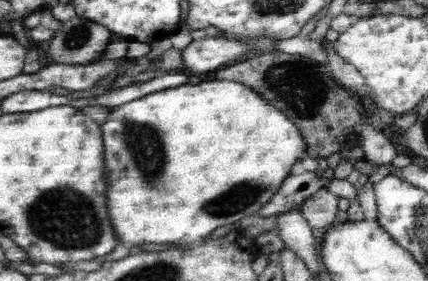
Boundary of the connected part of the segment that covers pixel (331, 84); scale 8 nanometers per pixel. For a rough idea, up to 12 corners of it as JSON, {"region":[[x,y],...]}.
{"region":[[262,51],[217,69],[286,113],[309,157],[365,157],[360,99],[329,66]]}

